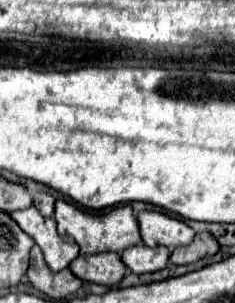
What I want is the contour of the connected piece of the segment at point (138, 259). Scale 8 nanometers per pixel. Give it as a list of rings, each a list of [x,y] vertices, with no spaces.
[[[136,245],[128,247],[122,253],[122,261],[126,267],[132,269],[132,273],[154,273],[166,267],[170,259],[170,251],[166,247],[148,247],[148,245]]]

